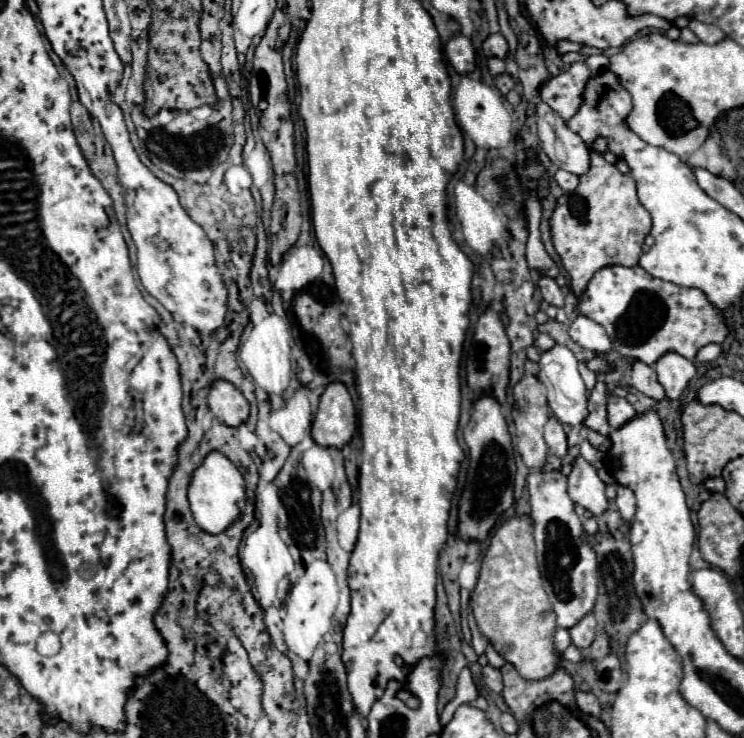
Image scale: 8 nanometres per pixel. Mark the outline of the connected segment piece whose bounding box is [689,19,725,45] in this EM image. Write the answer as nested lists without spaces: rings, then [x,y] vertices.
[[[691,19],[689,21],[689,29],[707,45],[715,45],[719,41],[725,39],[725,33],[721,29],[717,29],[715,25],[707,25],[707,23],[701,23],[697,19]]]

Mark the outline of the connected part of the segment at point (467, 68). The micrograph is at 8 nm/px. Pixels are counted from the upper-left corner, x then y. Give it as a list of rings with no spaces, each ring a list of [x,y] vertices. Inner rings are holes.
[[[455,35],[445,45],[445,55],[447,55],[447,61],[453,65],[453,69],[459,75],[471,73],[475,69],[475,49],[473,49],[471,41],[463,35]]]

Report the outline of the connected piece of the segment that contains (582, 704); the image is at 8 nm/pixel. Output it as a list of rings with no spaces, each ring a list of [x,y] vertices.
[[[577,691],[577,693],[575,693],[575,701],[577,701],[577,707],[579,707],[583,713],[593,715],[593,717],[599,717],[601,707],[599,707],[599,703],[597,703],[597,699],[595,699],[593,693]]]

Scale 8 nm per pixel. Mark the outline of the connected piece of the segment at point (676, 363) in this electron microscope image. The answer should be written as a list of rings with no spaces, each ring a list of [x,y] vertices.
[[[667,353],[663,355],[657,363],[655,363],[655,371],[657,371],[657,379],[661,381],[667,399],[679,399],[681,393],[685,391],[687,383],[695,377],[697,369],[695,365],[677,355],[677,353]]]

